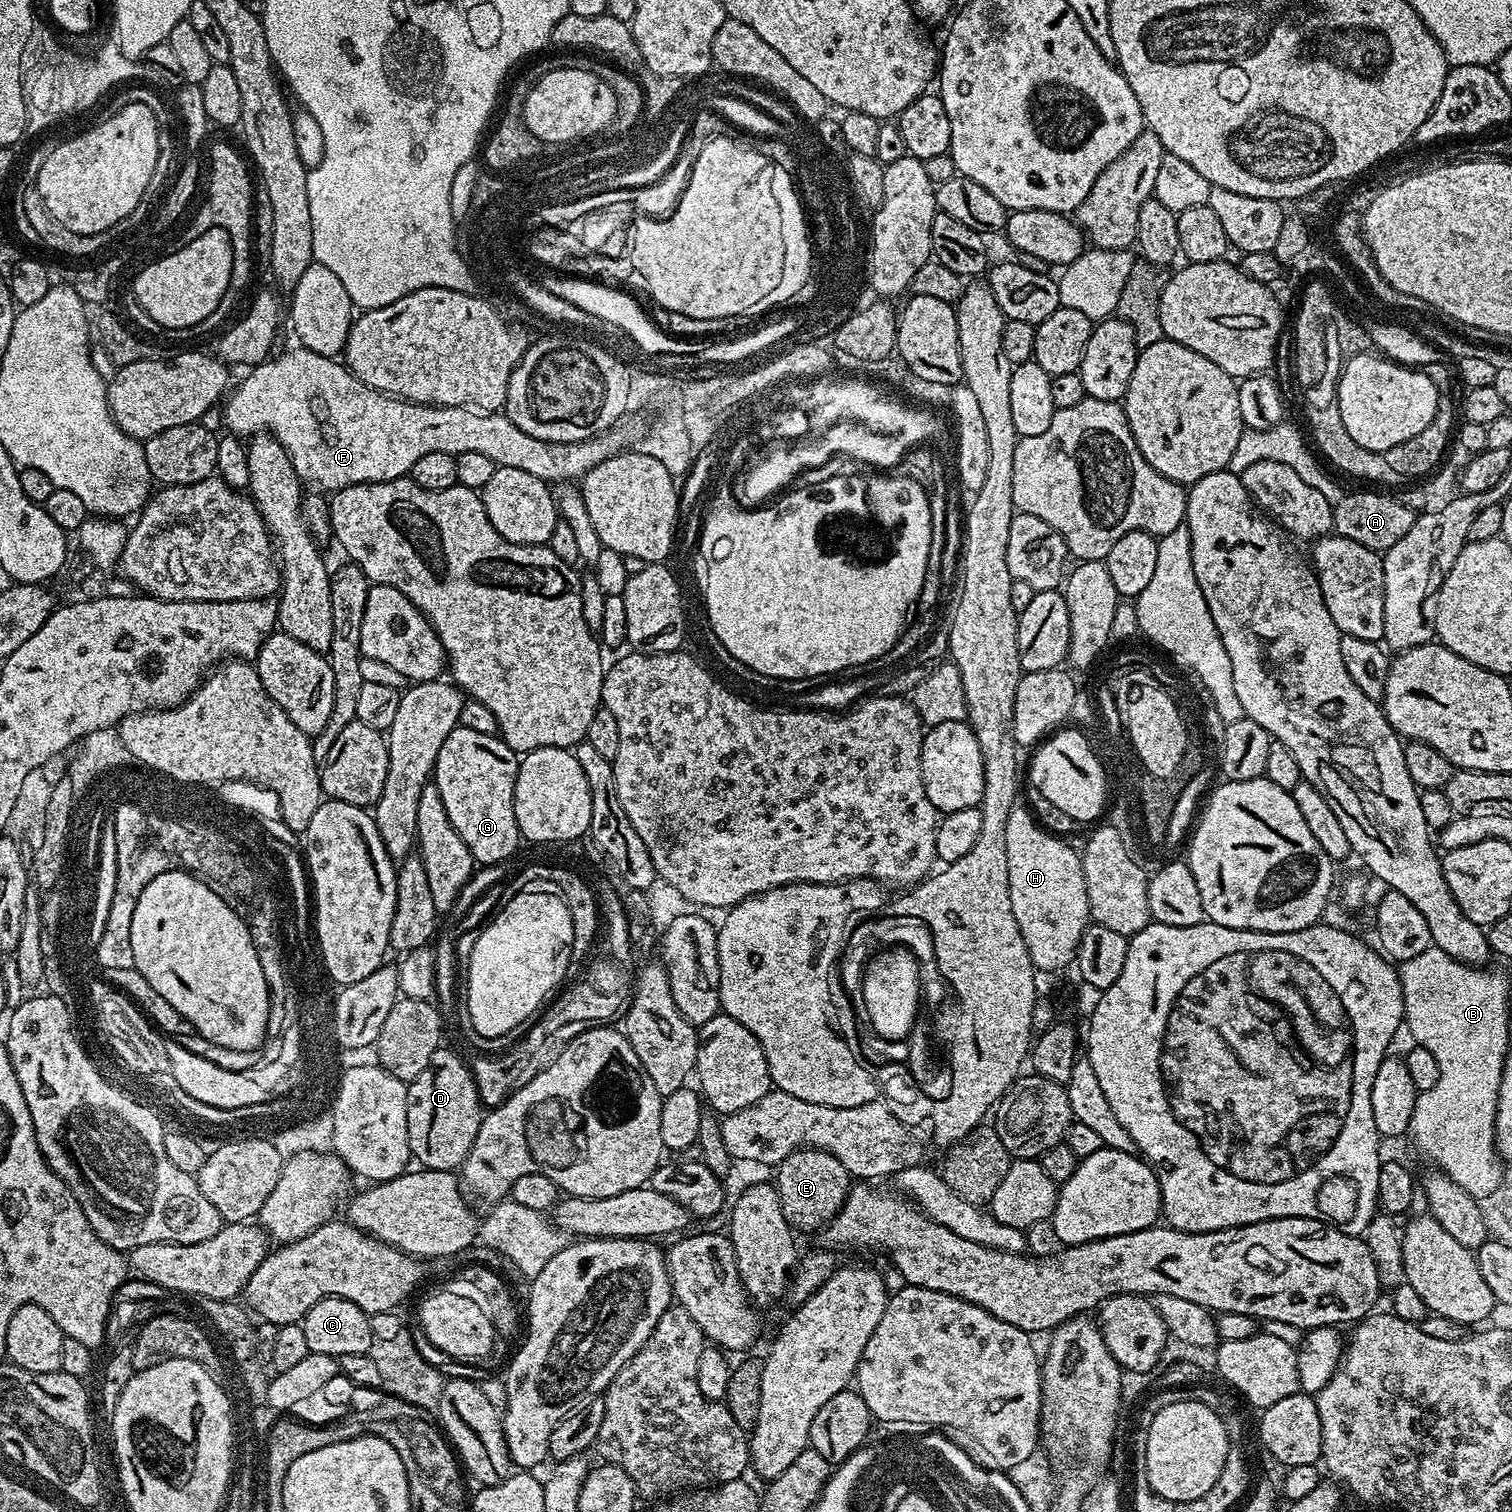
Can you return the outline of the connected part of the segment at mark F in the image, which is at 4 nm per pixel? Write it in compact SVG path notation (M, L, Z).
M301 346L294 347L293 352L284 352L273 355L262 364L257 364L251 369L252 372L236 389L231 389L230 395L227 397L224 408L224 420L228 423L227 431L241 438L251 438L257 432L269 431L276 440L282 442L284 449L290 454L290 458L294 462L294 470L300 475L301 481L305 485L317 484L325 493L341 492L343 488L349 488L355 484L385 484L391 480L399 480L407 477L411 473L414 462L418 462L418 458L423 458L425 454L431 454L432 451L442 447L440 435L443 434L444 428L440 425L440 416L442 409L437 404L411 404L408 400L401 400L395 396L388 395L387 392L379 392L370 386L366 386L353 372L349 372L343 363L338 363L335 359L324 357L322 354L312 353L310 349Z

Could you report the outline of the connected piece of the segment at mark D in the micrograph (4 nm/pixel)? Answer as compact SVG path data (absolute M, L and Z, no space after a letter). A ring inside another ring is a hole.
M442 1046L430 1058L430 1066L407 1085L406 1127L409 1131L409 1150L421 1169L433 1168L439 1172L451 1172L463 1165L470 1146L478 1134L482 1119L480 1095L472 1081L467 1063L464 1064Z

